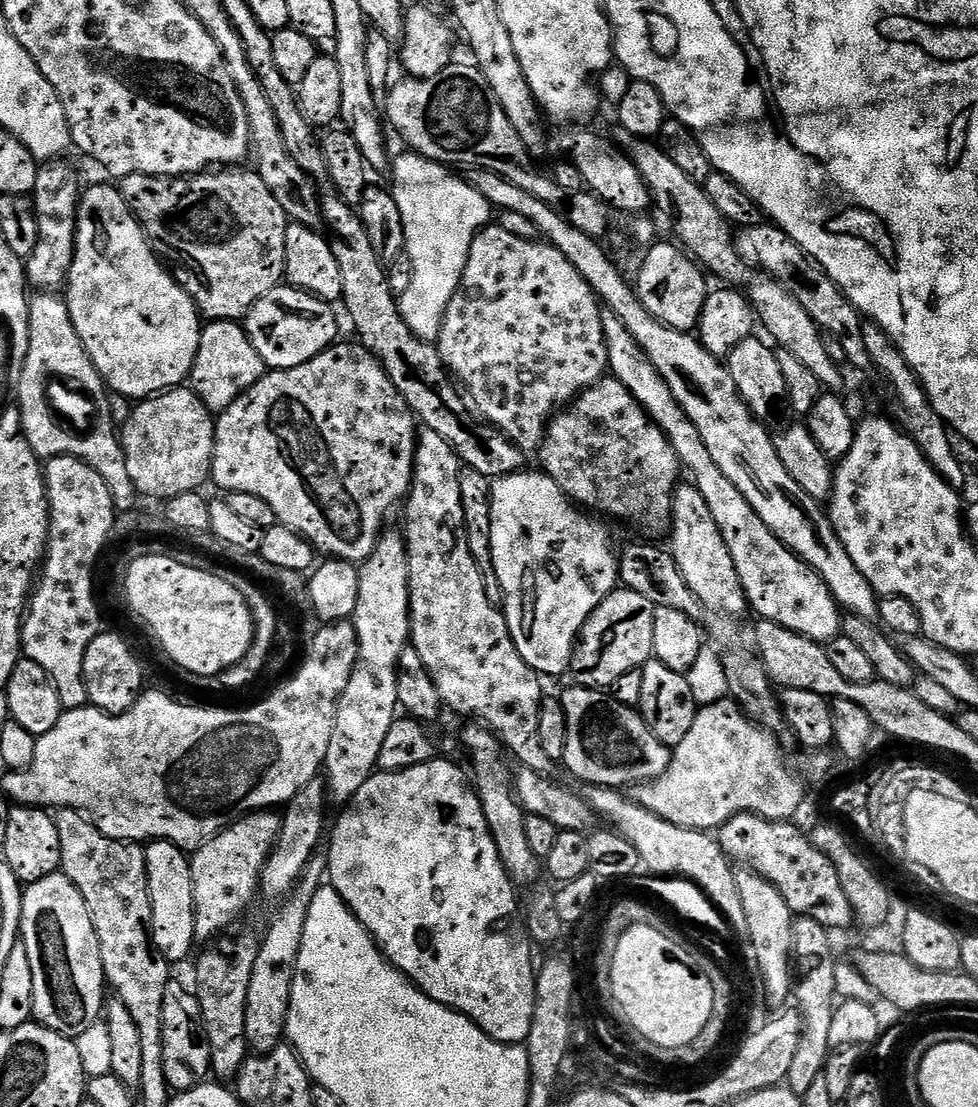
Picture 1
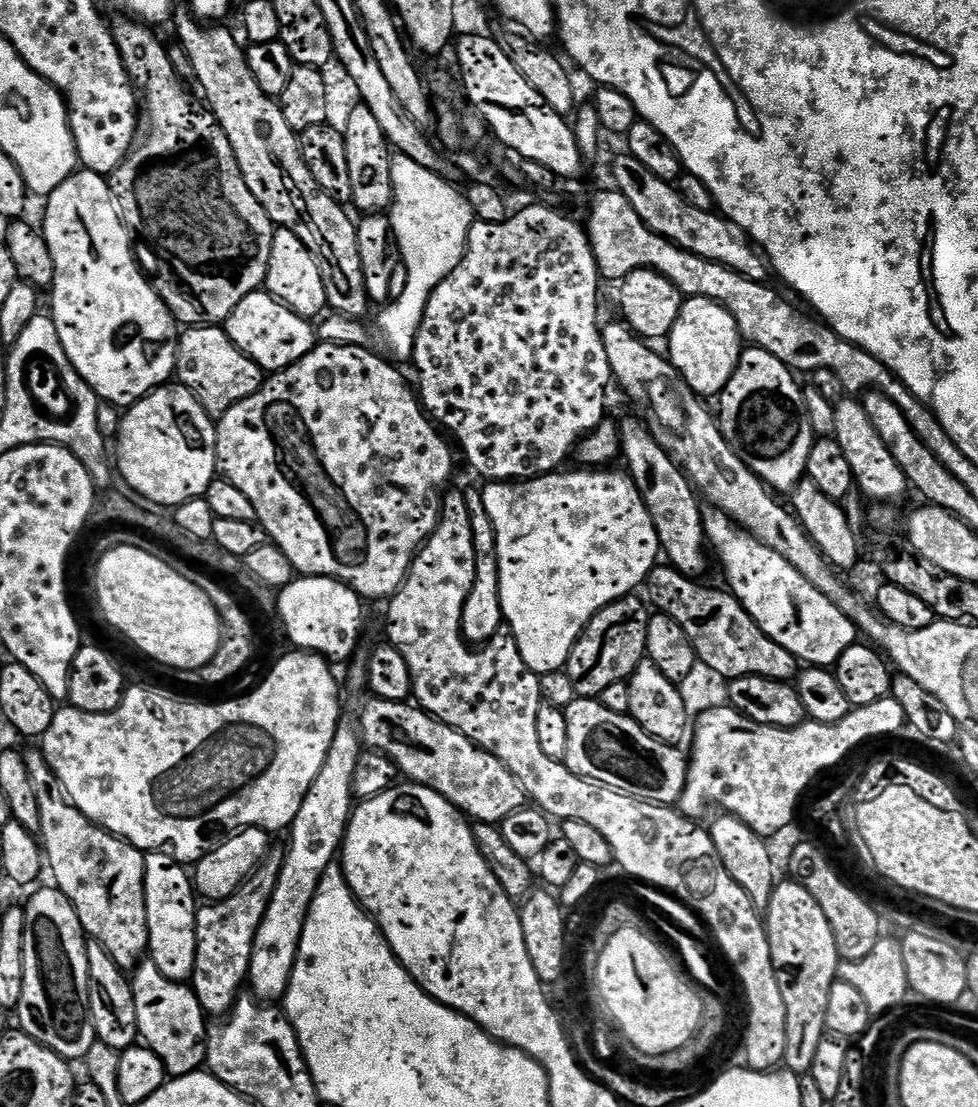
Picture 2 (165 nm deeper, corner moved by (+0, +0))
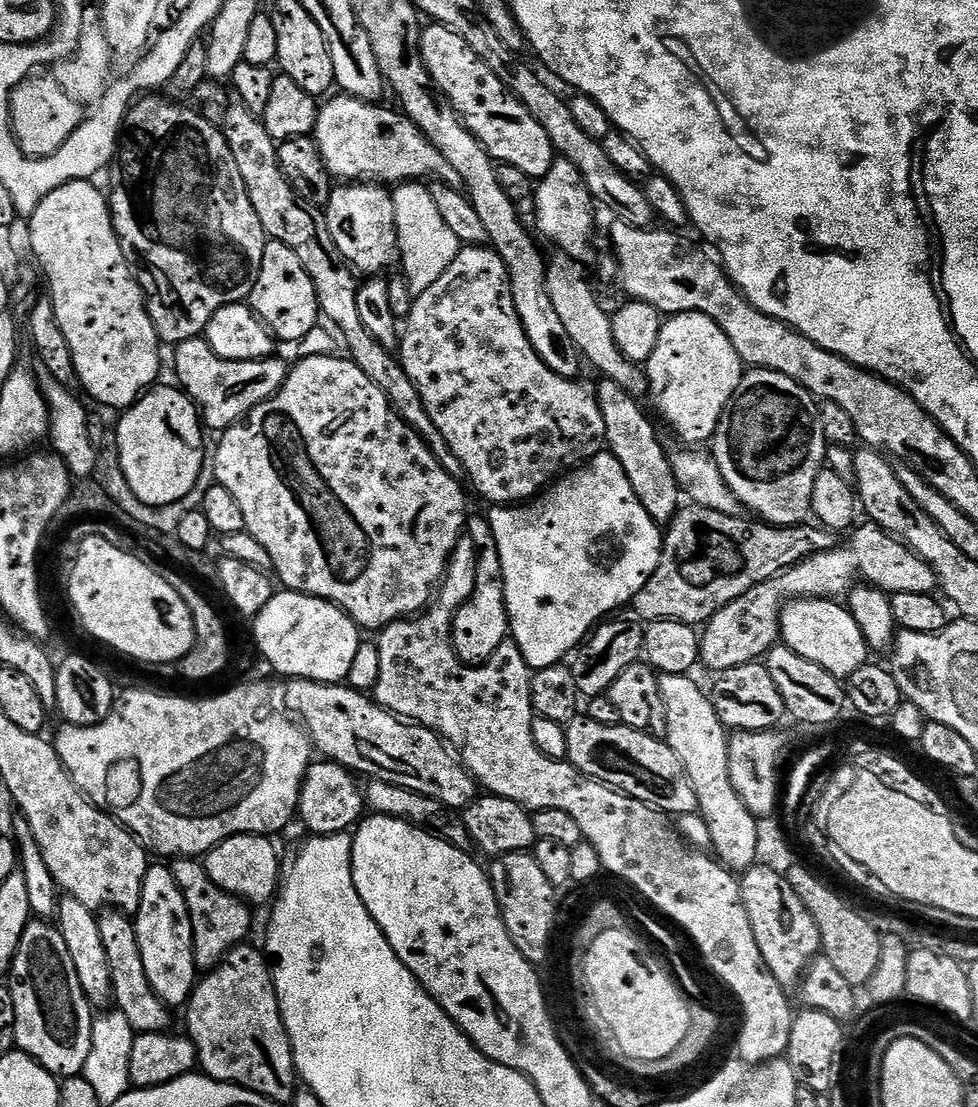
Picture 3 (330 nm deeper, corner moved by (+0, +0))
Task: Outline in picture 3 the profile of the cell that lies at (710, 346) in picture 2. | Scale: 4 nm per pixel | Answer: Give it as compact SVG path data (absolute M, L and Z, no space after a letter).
M680 312L676 316L669 316L660 325L658 346L654 346L654 354L646 361L646 375L648 378L648 392L656 403L658 411L664 415L664 420L676 431L676 436L688 446L704 446L716 433L718 422L734 394L738 390L738 382L742 382L746 366L738 358L738 350L730 346L730 338L710 318L701 312Z

